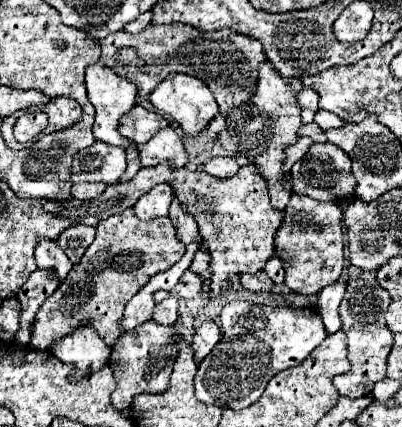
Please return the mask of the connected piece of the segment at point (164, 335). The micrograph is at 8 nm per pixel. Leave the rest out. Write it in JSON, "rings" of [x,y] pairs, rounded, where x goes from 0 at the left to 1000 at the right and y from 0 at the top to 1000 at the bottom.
{"rings":[[[363,749],[358,759],[338,763],[333,773],[318,773],[308,787],[289,796],[269,843],[269,857],[279,862],[289,885],[289,913],[279,923],[279,946],[289,960],[313,956],[318,946],[333,941],[338,927],[358,918],[378,923],[378,918],[408,918],[408,909],[418,909],[423,876],[438,848],[438,824],[443,824],[433,801],[438,782],[443,773],[433,759],[403,763],[383,749]]]}

